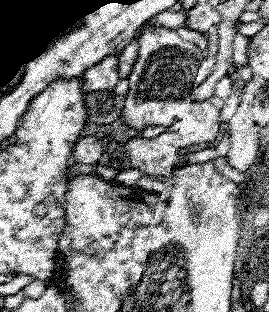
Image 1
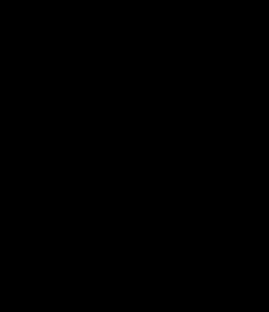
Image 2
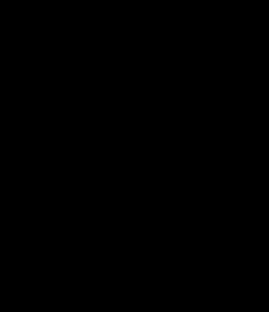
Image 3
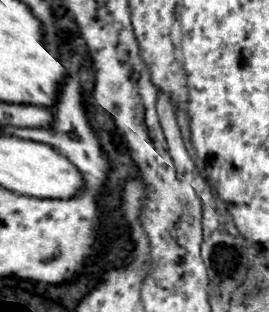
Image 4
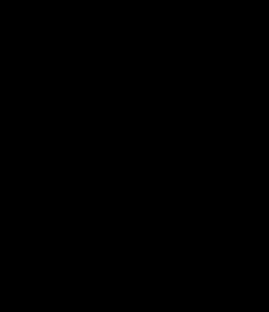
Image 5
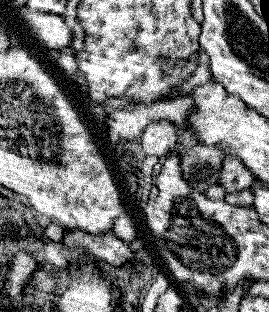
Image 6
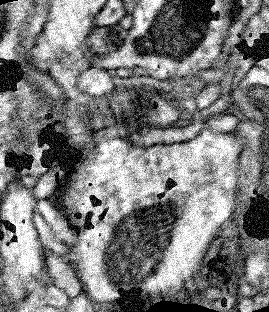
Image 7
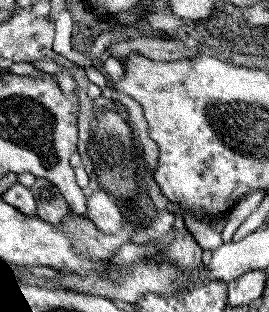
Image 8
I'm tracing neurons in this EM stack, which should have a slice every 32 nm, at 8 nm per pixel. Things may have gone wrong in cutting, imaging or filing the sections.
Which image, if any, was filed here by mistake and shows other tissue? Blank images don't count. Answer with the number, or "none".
4

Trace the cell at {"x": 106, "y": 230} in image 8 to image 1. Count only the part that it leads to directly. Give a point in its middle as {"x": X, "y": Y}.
{"x": 86, "y": 149}

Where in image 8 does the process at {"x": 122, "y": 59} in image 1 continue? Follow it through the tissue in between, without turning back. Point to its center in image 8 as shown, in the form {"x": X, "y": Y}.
{"x": 4, "y": 183}

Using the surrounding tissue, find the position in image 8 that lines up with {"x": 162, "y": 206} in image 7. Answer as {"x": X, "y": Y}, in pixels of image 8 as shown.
{"x": 208, "y": 116}

